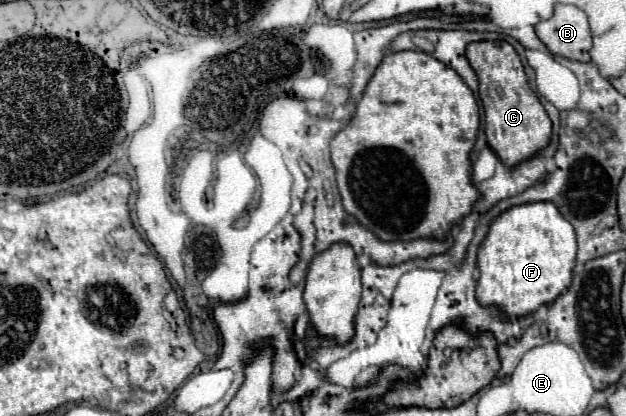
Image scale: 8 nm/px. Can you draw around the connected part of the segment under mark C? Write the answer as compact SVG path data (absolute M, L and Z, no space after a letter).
M504 40L474 42L466 50L466 58L480 80L480 100L484 106L488 146L508 168L514 168L520 162L536 156L550 142L552 122L538 96L532 92L516 50Z

